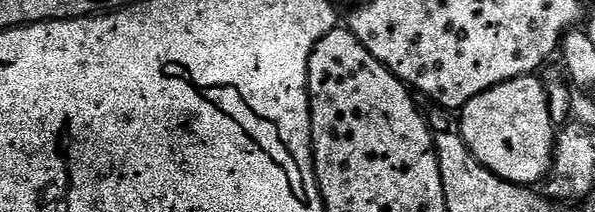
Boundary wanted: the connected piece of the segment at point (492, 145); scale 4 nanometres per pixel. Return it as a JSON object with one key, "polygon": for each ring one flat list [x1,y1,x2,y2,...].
{"polygon":[[531,74,508,79,506,83,479,93,479,97,471,97,471,101,467,101,467,105,459,111,461,136,467,149,471,149,474,157,487,169,491,169,491,173,506,179,508,183,537,185,533,183,539,182,548,171,550,174,555,163,555,124,548,109,546,84,537,78,536,74]]}

